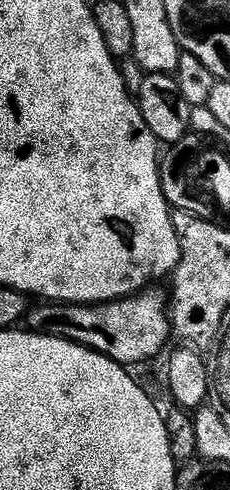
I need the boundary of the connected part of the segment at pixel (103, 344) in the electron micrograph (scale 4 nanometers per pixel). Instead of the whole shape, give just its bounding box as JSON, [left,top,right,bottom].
[25,286,171,366]

